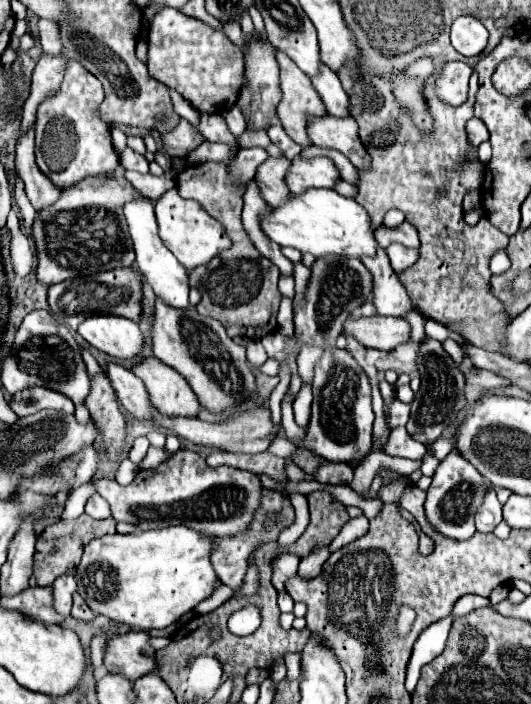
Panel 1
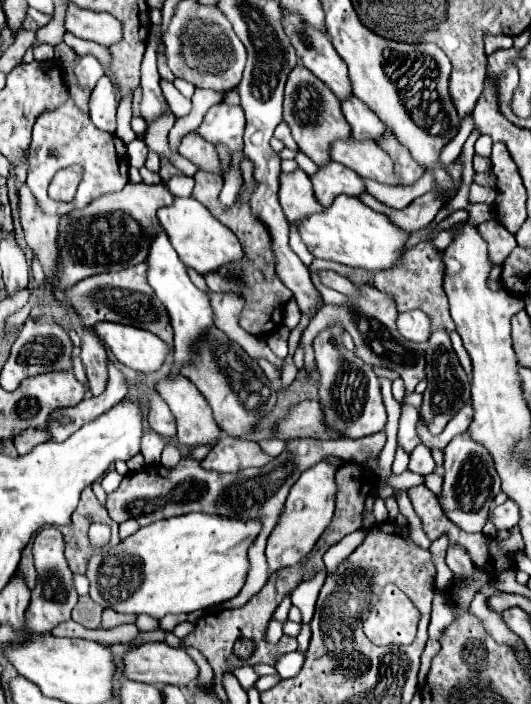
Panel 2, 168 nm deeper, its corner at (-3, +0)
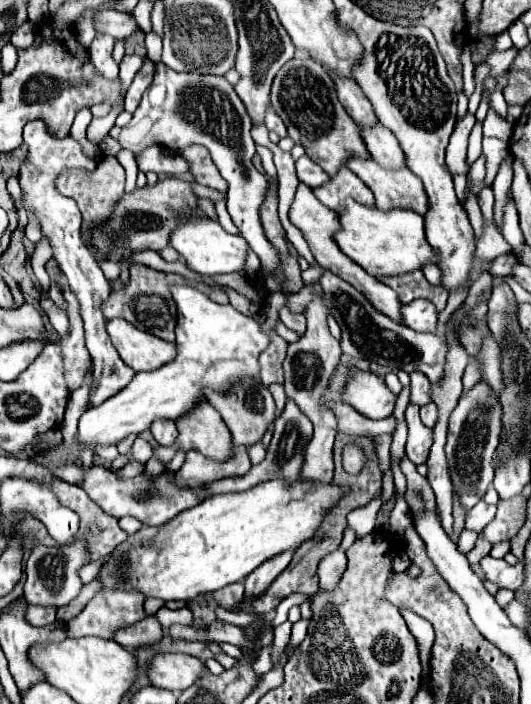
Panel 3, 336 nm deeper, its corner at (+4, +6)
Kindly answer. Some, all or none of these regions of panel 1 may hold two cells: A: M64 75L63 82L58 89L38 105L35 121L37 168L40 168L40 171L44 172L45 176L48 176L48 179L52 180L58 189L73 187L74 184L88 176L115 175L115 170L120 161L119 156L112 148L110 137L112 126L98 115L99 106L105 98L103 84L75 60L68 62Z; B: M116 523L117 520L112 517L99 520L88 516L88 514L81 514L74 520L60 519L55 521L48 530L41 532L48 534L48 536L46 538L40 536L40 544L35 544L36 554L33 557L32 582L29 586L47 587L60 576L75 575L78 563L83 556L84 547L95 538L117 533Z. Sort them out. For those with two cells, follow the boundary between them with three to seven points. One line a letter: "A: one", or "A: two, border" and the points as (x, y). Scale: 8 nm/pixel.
A: one
B: one

